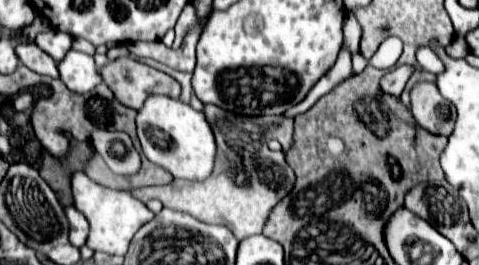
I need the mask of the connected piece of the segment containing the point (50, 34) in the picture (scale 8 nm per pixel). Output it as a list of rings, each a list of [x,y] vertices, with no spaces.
[[[45,30],[41,34],[35,36],[35,44],[47,52],[49,56],[53,56],[53,60],[63,60],[63,56],[73,48],[73,38],[59,32],[59,30]]]

